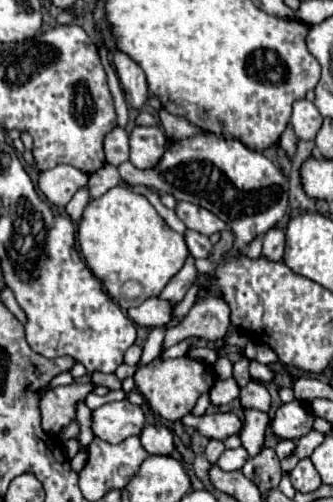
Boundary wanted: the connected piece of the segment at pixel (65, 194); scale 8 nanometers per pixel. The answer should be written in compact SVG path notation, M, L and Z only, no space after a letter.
M57 165L49 171L43 171L39 175L39 189L43 191L43 195L47 197L47 201L51 201L57 207L63 207L71 201L71 197L87 187L89 175L79 171L77 167L71 165Z

